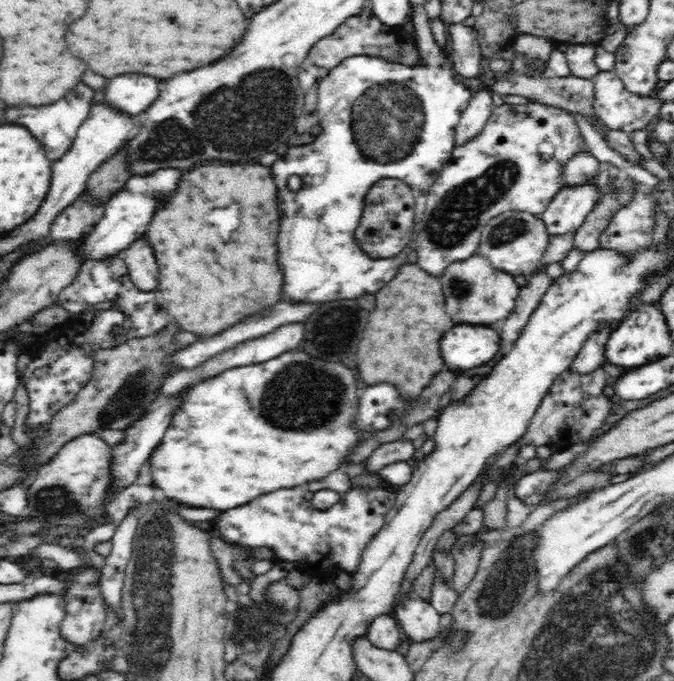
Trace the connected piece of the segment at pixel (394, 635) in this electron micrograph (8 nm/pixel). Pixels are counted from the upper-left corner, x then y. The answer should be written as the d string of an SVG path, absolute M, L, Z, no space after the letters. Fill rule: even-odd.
M382 613L373 618L366 635L374 646L388 651L401 649L404 644L402 630L391 614Z

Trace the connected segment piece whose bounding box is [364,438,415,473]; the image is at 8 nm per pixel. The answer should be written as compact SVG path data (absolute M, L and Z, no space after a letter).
M399 439L398 441L387 442L381 444L364 460L366 463L365 471L370 473L378 473L382 468L394 462L404 462L412 459L415 448L412 441Z

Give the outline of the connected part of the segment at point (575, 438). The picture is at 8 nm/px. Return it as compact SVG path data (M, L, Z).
M568 367L561 372L552 383L548 394L542 399L540 406L532 417L530 427L524 437L521 437L510 447L498 454L494 462L494 470L490 474L496 474L496 468L506 468L516 460L519 445L532 444L533 447L541 450L549 449L551 452L566 450L575 443L589 441L594 430L598 430L604 421L610 416L612 401L610 401L610 385L608 384L609 374L604 367L596 367L589 373L578 373Z

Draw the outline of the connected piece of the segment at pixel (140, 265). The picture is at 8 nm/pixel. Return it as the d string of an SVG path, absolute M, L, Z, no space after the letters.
M144 237L132 243L130 248L119 252L118 256L128 267L133 286L142 292L157 292L156 258L152 256L152 252L148 252L148 244L144 244Z

